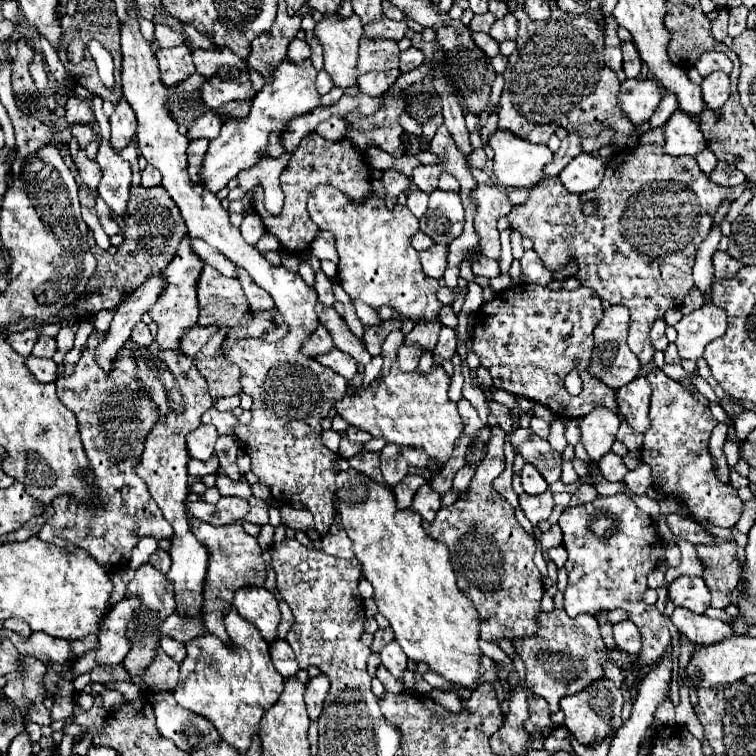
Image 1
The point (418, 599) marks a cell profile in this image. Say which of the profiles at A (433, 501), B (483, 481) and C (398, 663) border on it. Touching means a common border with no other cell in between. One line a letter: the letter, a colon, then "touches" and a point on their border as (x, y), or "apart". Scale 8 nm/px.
A: touches (416, 513)
B: touches (454, 575)
C: touches (401, 648)

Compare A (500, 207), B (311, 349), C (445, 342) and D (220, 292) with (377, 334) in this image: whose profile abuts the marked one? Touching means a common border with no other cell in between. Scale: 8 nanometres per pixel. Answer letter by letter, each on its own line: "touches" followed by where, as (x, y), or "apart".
A: apart
B: apart
C: apart
D: apart

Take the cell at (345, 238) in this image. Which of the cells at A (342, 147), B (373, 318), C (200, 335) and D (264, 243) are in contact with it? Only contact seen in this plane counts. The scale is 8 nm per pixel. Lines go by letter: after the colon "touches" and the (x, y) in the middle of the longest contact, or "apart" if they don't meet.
A: touches (335, 188)
B: touches (365, 304)
C: apart
D: apart

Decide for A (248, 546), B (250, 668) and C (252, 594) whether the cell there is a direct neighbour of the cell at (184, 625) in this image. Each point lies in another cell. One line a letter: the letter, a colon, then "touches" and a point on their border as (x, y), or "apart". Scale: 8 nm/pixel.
A: touches (203, 625)
B: touches (195, 636)
C: apart

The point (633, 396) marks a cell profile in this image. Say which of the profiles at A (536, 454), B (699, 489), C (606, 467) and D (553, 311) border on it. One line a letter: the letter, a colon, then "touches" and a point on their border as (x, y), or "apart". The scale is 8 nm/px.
A: apart
B: touches (649, 403)
C: apart
D: touches (616, 401)

